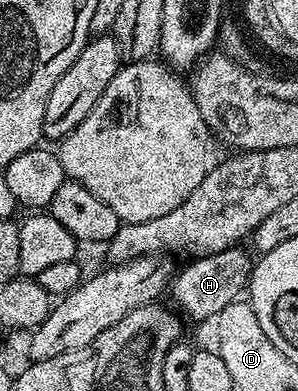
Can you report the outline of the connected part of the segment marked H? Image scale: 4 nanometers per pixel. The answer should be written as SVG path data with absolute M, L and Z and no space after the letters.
M232 247L225 251L211 253L208 257L196 257L188 260L183 270L174 274L169 286L169 297L175 300L174 308L184 318L192 317L195 321L207 321L219 316L229 303L240 300L239 293L248 288L251 271L253 268L253 257L243 250L243 247Z

